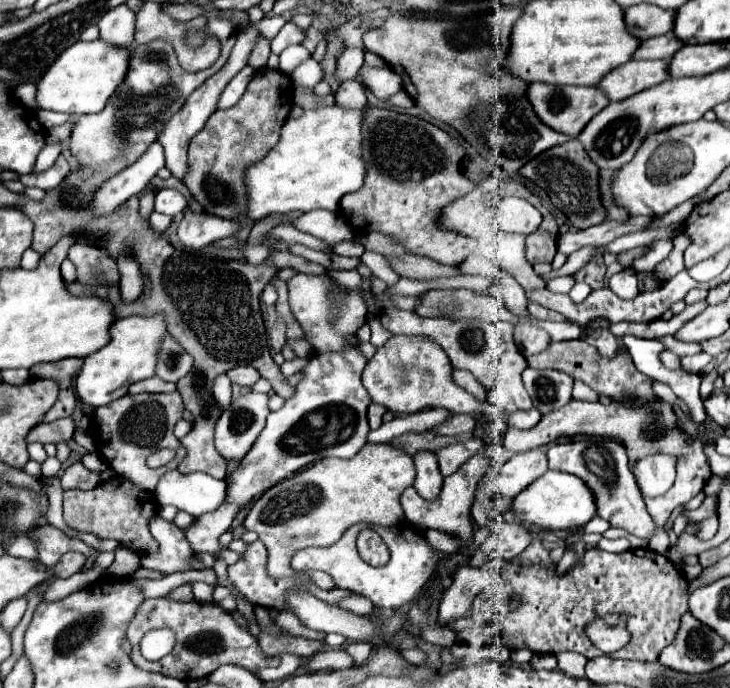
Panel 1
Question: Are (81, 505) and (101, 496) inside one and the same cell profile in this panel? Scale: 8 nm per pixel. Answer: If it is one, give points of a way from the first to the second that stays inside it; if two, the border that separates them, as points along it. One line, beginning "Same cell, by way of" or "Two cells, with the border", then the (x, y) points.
Same cell, by way of (94, 504)

